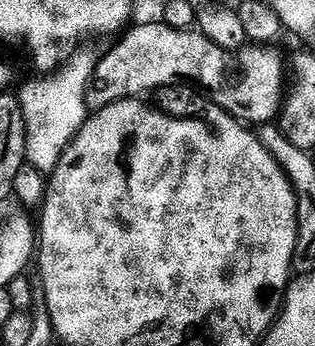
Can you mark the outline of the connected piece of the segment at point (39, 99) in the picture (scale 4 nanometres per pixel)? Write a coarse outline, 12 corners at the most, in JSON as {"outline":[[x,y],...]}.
{"outline":[[95,58],[18,91],[24,157],[51,176],[90,118]]}

